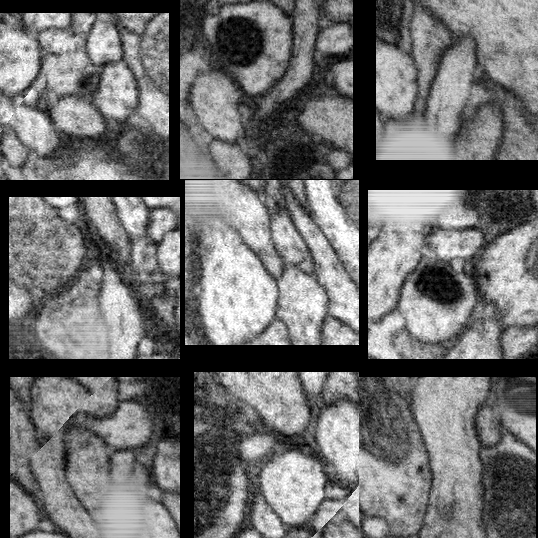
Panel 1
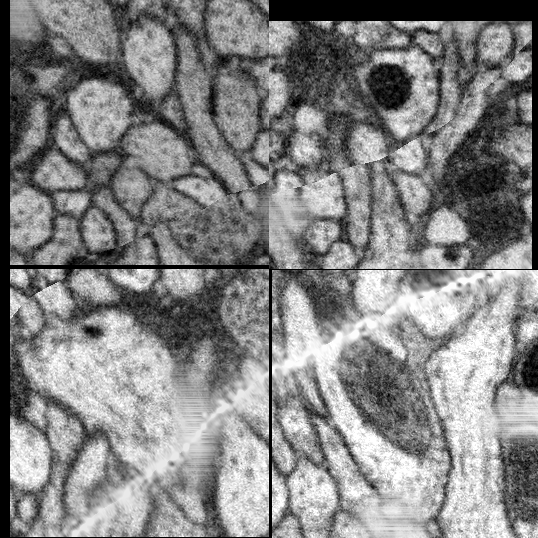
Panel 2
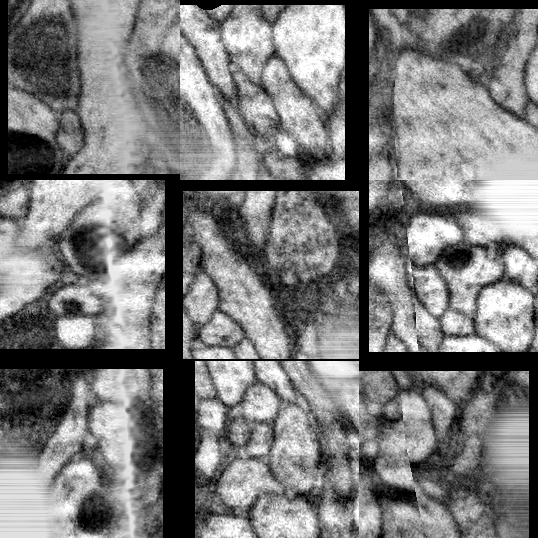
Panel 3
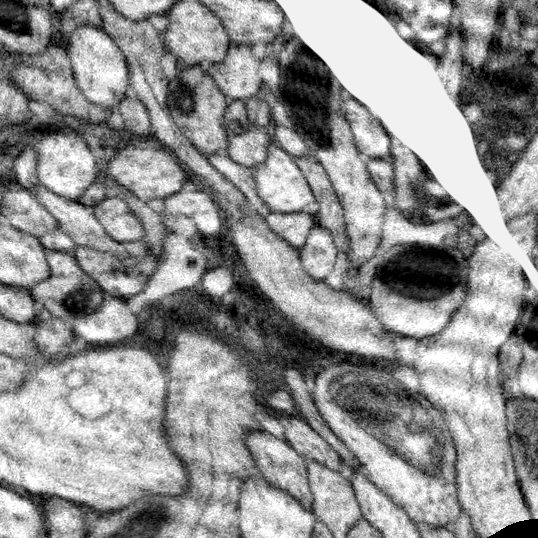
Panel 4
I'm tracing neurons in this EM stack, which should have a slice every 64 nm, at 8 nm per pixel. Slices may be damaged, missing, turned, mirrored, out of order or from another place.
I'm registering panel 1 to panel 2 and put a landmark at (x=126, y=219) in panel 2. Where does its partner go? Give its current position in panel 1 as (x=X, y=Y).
(x=135, y=33)

